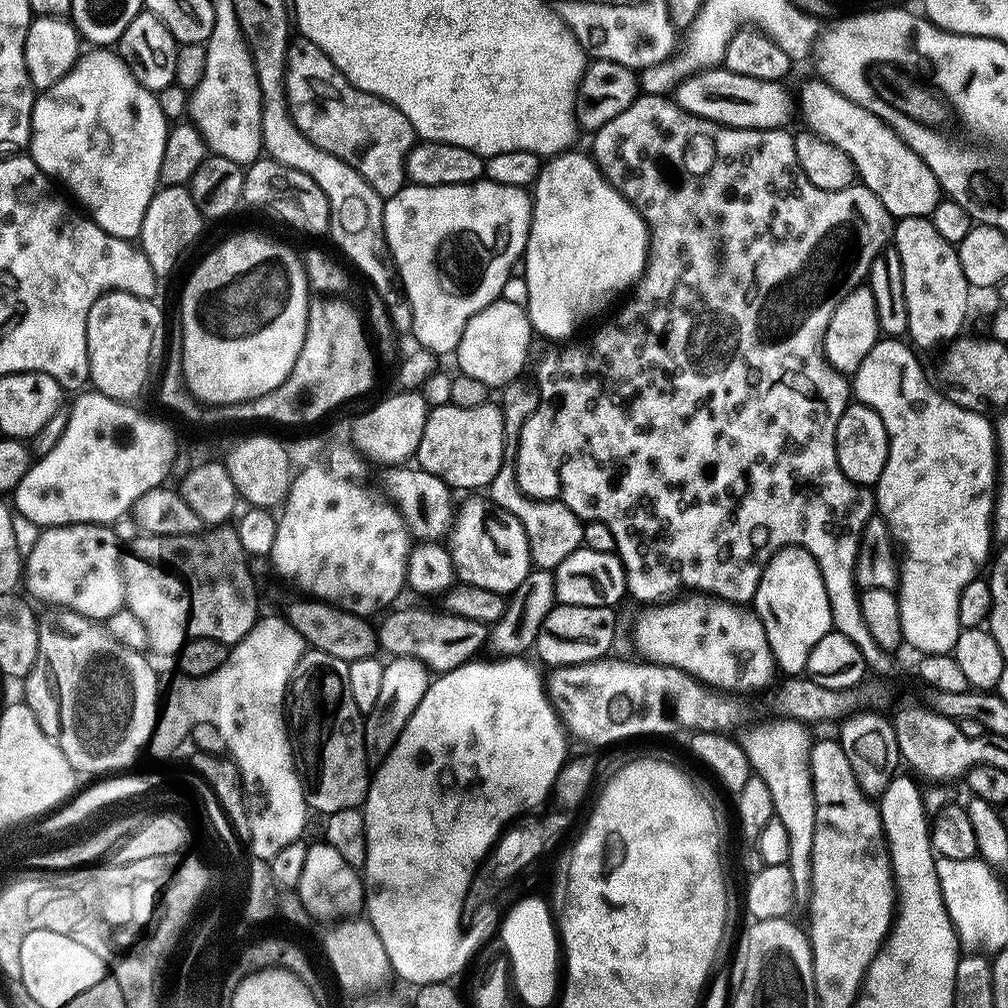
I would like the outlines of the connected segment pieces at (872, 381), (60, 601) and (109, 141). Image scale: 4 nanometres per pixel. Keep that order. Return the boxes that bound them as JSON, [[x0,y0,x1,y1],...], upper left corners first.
[[850,338,998,656],[22,524,125,622],[30,51,170,242]]

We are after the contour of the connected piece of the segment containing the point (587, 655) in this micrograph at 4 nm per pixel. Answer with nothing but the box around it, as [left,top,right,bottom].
[534,603,616,666]

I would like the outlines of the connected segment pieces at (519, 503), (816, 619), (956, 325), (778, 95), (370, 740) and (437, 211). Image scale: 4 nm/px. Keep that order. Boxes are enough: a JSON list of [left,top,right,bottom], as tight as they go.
[[490,462,584,570],[754,546,833,678],[894,216,970,349],[674,66,796,129],[364,656,430,762],[384,178,533,354]]

